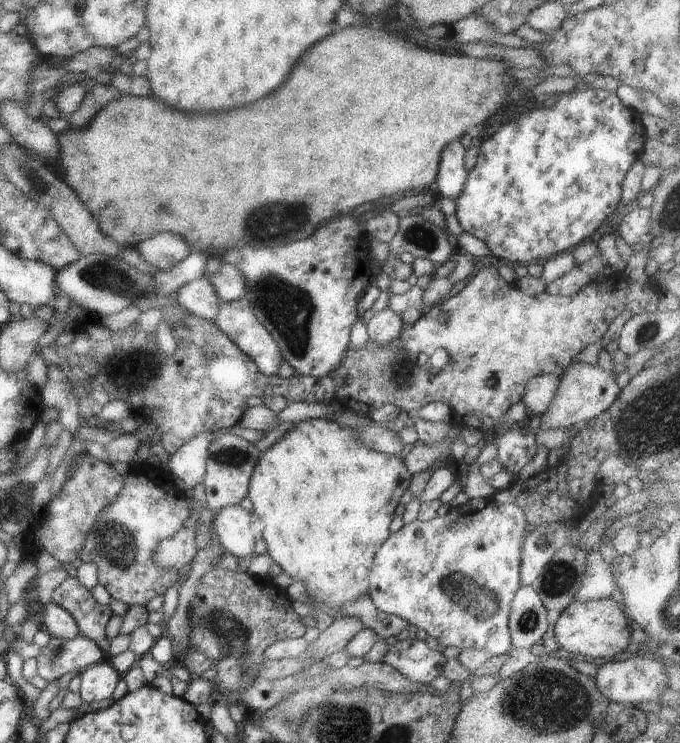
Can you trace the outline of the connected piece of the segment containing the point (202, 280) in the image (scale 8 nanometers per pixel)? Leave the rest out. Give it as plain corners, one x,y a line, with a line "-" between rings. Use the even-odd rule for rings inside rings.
206,275
181,286
175,293
178,306
189,315
212,321
218,316
220,298

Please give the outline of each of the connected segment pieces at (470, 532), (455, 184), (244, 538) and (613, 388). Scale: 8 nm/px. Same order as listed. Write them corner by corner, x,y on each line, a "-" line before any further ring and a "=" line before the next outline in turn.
472,498
429,521
416,518
391,534
378,549
370,570
368,594
378,610
394,615
427,632
442,647
476,649
498,656
513,648
508,610
514,592
522,585
522,544
528,536
524,510
514,504
496,504
491,498
=
452,142
450,146
446,146
433,187
443,197
456,200
460,196
468,178
468,170
464,166
465,154
466,150
460,142
=
239,504
222,508
218,516
212,516
211,525
218,542
227,553
238,558
254,555
256,535
252,530
252,512
242,508
=
573,361
559,377
559,392
556,392
554,400
550,400
552,404
546,406
548,410
532,421
534,430
537,433
540,430
568,428
582,421
588,422
590,418
596,418
602,412
606,412
616,396
620,394
620,390
620,386
616,383
616,376
611,372
605,371
596,364

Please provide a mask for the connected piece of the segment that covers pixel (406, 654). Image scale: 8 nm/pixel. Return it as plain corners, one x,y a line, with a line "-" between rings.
410,636
389,645
382,662
398,670
408,680
429,686
432,680
442,675
446,656
429,648
426,640

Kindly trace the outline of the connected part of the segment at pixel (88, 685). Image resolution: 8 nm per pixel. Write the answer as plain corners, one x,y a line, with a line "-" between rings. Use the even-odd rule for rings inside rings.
108,659
84,669
80,677
80,698
88,703
110,698
116,684
120,682
120,674

